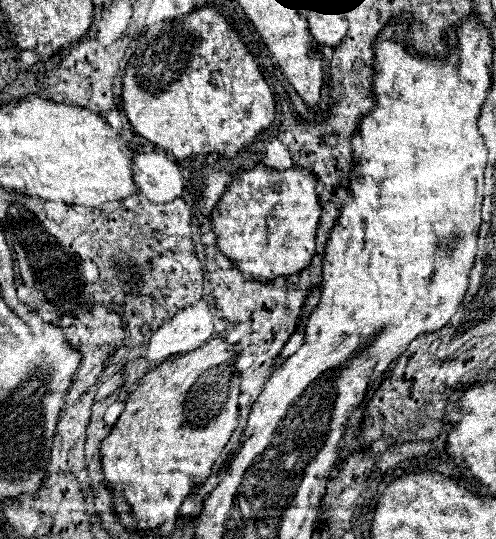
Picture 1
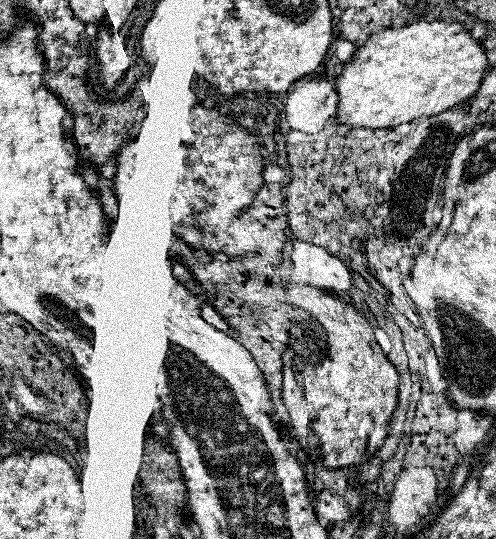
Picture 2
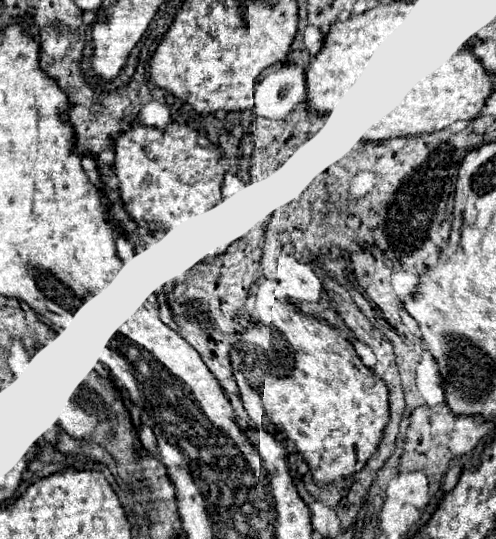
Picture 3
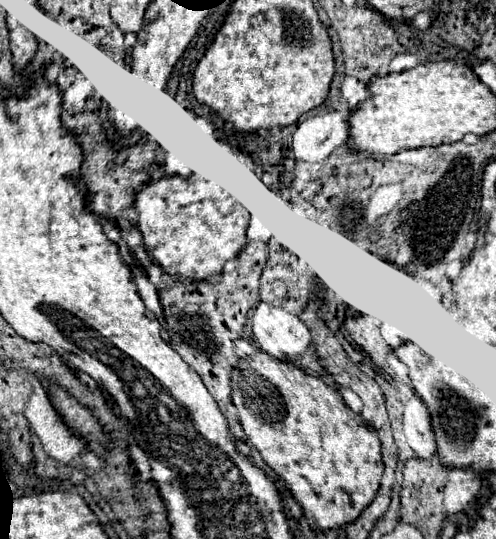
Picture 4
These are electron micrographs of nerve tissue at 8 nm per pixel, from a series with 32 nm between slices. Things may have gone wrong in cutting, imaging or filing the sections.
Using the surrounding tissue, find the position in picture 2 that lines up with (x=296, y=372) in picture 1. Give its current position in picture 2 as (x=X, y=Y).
(x=217, y=350)

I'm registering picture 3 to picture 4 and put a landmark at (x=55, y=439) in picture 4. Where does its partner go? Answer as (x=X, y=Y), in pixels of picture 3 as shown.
(x=74, y=418)

